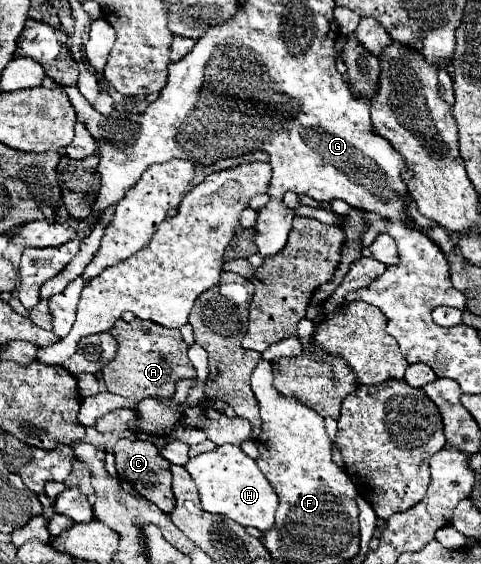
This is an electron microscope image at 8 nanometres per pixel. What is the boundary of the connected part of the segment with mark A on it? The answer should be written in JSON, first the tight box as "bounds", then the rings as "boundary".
{"bounds":[103,318,195,400],"boundary":[[[139,318],[125,322],[117,320],[109,334],[117,340],[115,358],[103,368],[107,390],[129,400],[143,398],[173,398],[175,384],[183,378],[195,378],[195,368],[187,358],[187,344],[179,330],[159,326],[155,322],[143,322]]]}

